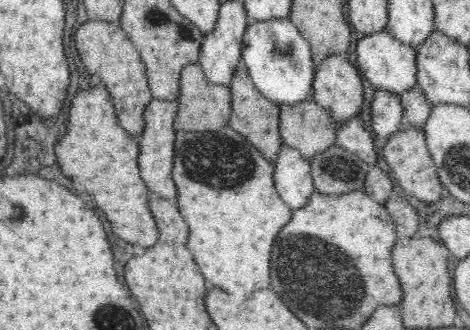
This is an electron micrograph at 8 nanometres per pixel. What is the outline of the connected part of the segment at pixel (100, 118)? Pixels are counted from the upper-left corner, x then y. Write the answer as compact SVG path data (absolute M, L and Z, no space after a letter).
M102 82L87 91L78 90L75 95L70 105L70 115L68 115L68 137L56 145L56 157L64 175L74 181L76 189L84 189L94 197L94 201L106 213L114 233L120 239L134 245L142 245L142 247L154 245L157 241L157 225L152 213L148 213L148 197L146 197L148 191L146 191L144 180L140 177L140 169L137 167L138 138L126 133L119 124L108 90Z

